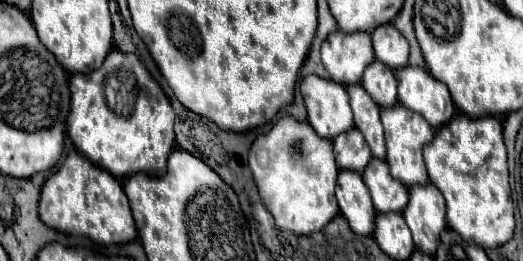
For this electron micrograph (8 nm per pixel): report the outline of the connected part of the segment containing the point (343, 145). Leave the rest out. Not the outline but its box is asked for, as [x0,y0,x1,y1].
[334,129,372,173]

